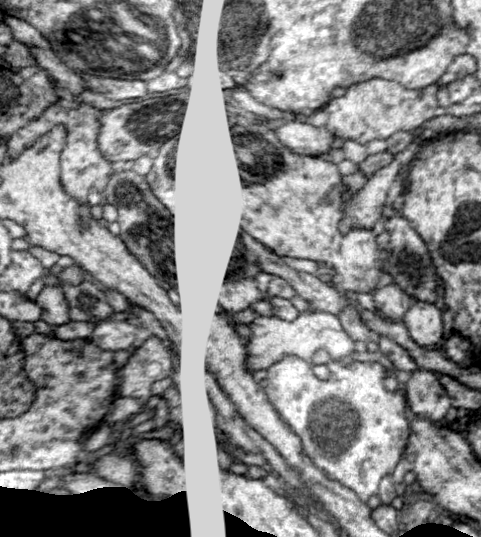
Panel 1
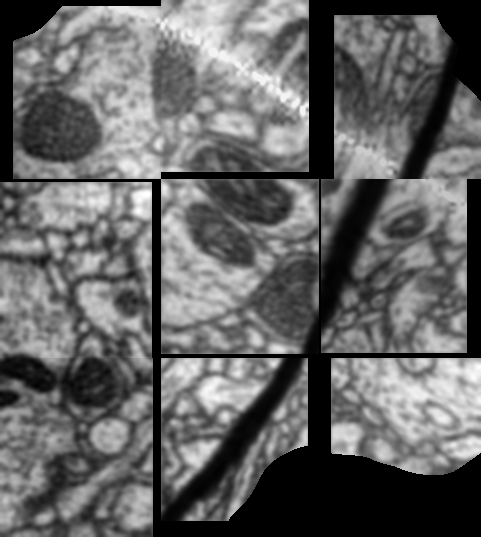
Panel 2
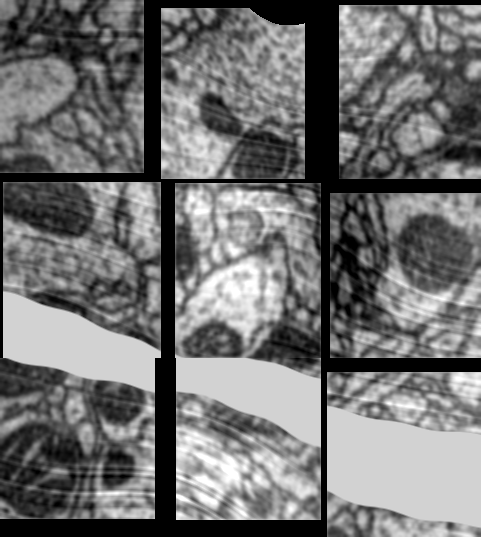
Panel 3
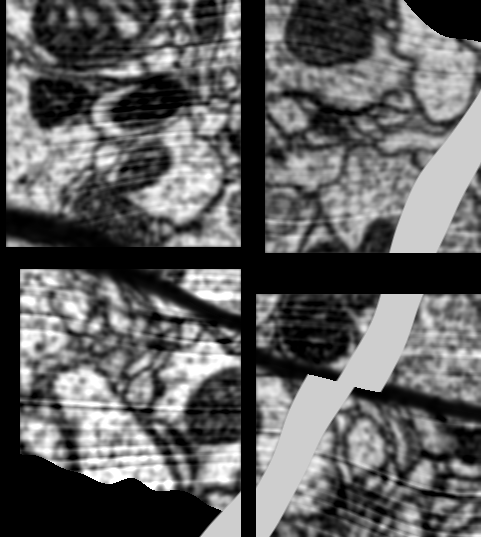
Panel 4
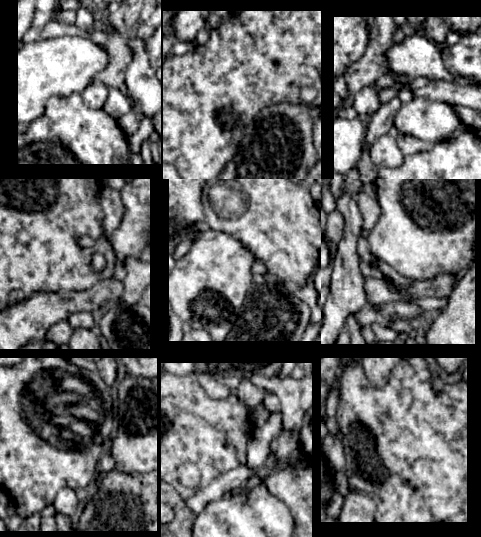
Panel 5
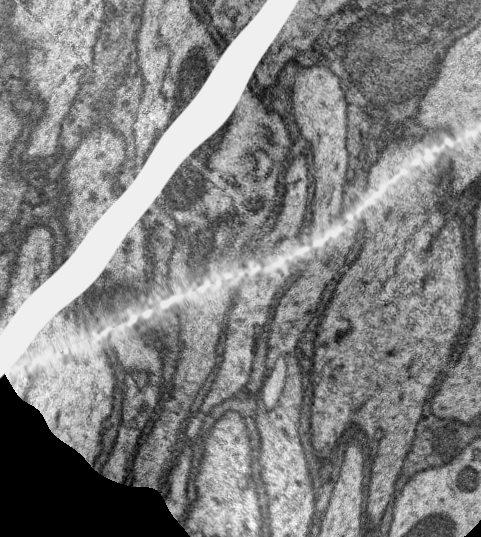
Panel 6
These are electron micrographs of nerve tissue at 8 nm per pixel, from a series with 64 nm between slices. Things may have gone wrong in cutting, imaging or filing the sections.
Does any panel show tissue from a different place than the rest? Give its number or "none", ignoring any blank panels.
6

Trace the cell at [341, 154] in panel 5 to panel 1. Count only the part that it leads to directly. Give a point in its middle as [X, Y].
[424, 324]

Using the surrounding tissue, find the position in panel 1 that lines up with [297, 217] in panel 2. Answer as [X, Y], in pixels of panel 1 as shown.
[124, 137]

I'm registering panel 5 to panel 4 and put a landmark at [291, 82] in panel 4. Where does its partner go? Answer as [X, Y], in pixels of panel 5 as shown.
[82, 202]

